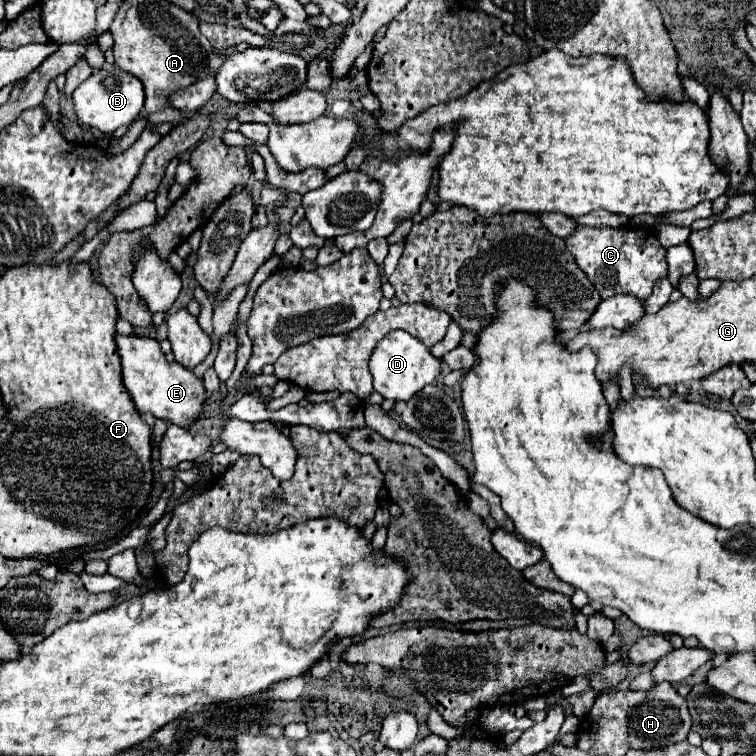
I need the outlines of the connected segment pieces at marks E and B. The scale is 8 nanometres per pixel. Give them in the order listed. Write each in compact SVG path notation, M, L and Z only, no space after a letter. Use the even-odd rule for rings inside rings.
M117 334L115 340L123 366L123 384L141 414L153 414L155 418L173 422L181 428L191 428L197 420L205 416L207 392L203 388L203 380L197 378L191 370L181 368L181 364L169 362L161 352L157 340L121 334Z
M117 66L101 68L101 70L93 72L73 92L75 114L77 114L79 122L83 122L85 126L93 126L107 134L115 132L119 126L131 124L143 110L143 100L145 100L145 94L143 94L143 84L139 82L139 78L135 78L129 72L123 72Z

